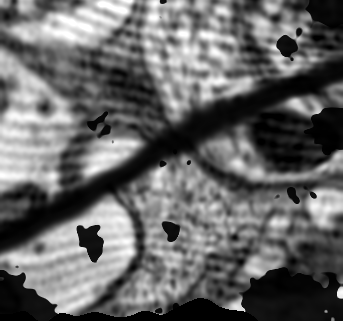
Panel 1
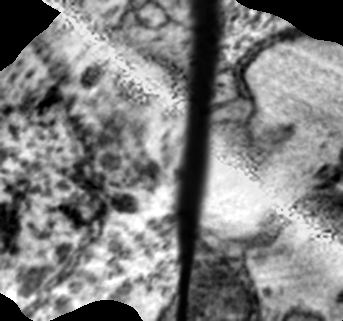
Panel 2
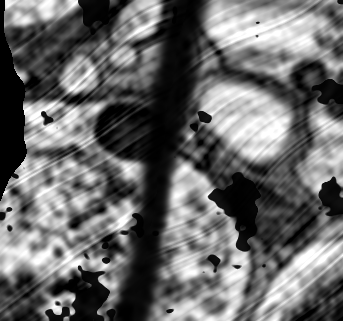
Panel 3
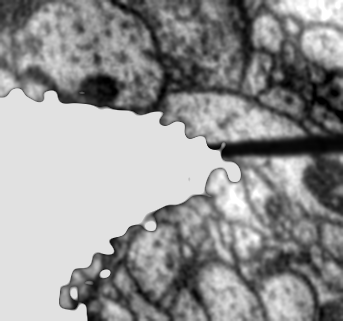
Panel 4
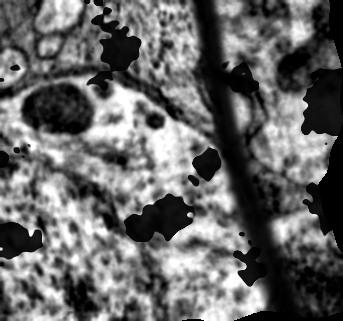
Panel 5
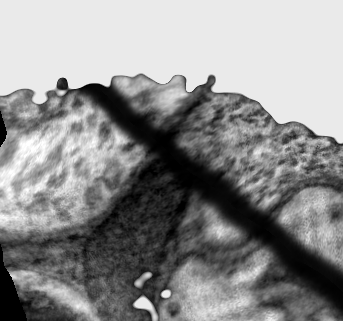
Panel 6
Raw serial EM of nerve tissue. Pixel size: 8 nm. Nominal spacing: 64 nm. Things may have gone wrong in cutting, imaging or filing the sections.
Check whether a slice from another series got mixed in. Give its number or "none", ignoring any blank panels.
4

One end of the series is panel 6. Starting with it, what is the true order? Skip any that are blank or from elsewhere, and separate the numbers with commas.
6, 2, 5, 3, 1

